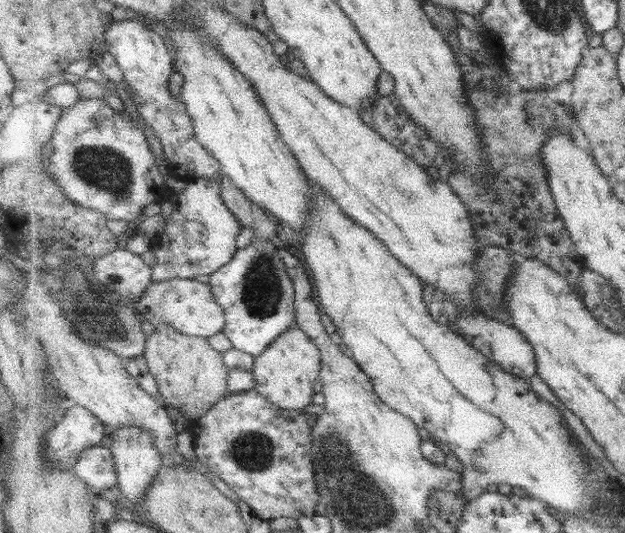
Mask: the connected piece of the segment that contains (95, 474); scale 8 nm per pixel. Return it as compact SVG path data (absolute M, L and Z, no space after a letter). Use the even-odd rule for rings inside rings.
M99 445L84 449L72 469L93 489L118 486L118 470L110 447Z

